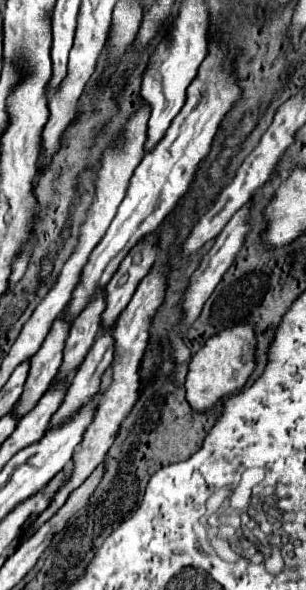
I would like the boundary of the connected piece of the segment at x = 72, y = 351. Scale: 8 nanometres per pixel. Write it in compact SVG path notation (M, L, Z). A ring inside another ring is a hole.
M101 291L101 295L97 295L97 299L93 299L93 303L89 303L89 307L85 307L85 311L81 311L81 315L77 315L77 319L73 321L69 339L65 343L63 365L55 379L61 379L61 375L69 375L81 365L89 347L99 335L101 311L105 311L105 291Z

